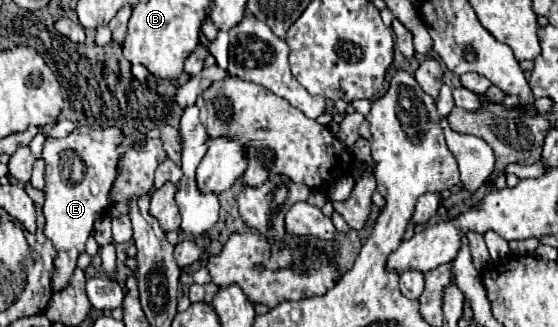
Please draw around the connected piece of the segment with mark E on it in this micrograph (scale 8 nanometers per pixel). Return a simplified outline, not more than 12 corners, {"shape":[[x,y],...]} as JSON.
{"shape":[[121,132],[47,138],[45,236],[53,290],[105,216]]}

